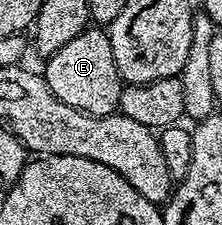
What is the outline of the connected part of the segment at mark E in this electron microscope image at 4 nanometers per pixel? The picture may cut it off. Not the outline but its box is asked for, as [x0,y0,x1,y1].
[42,26,122,115]

